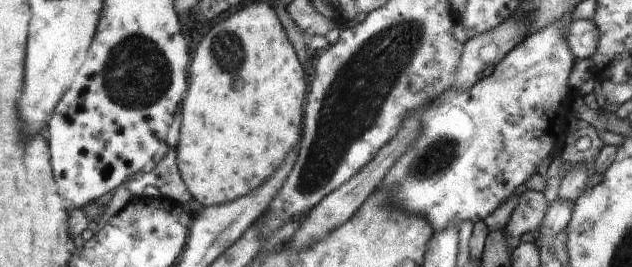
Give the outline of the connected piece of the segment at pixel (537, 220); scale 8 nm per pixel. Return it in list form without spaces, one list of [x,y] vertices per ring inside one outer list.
[[[537,187],[520,195],[517,207],[509,218],[509,223],[503,229],[511,250],[521,243],[521,237],[525,233],[535,233],[543,225],[548,209],[549,201],[543,191],[537,191]]]

